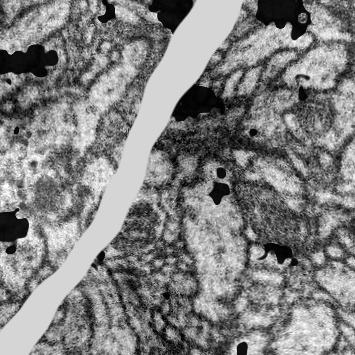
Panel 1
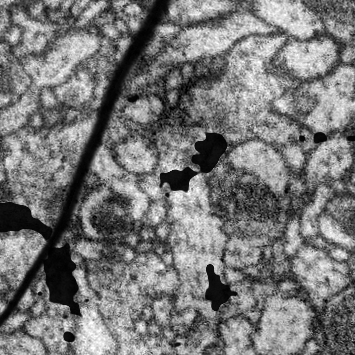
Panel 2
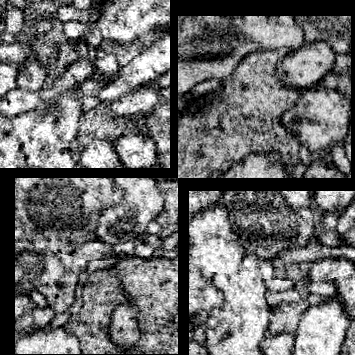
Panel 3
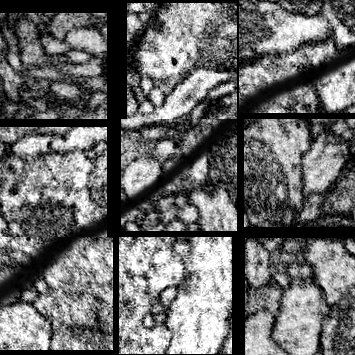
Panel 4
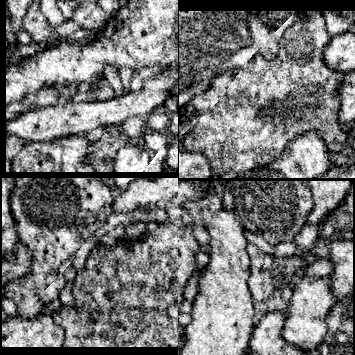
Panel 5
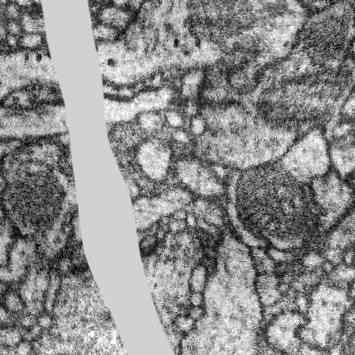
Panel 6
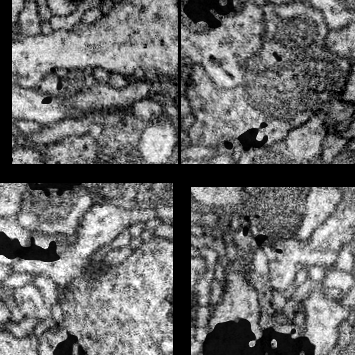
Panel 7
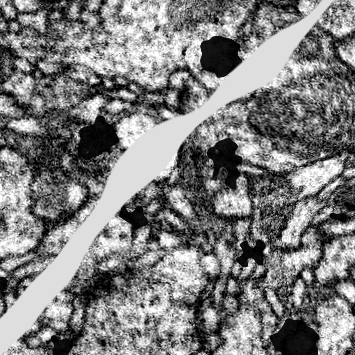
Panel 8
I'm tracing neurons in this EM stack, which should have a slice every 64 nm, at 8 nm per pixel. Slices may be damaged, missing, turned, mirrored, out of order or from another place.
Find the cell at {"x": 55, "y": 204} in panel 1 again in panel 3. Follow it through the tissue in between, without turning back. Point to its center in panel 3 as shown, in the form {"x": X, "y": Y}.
{"x": 52, "y": 197}

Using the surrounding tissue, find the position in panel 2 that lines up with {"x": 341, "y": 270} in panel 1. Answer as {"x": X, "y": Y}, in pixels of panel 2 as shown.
{"x": 311, "y": 258}

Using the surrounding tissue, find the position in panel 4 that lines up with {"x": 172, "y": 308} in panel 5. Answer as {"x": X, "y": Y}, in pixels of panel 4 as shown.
{"x": 151, "y": 318}

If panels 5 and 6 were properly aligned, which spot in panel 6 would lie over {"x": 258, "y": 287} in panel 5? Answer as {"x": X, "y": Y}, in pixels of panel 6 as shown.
{"x": 265, "y": 289}

